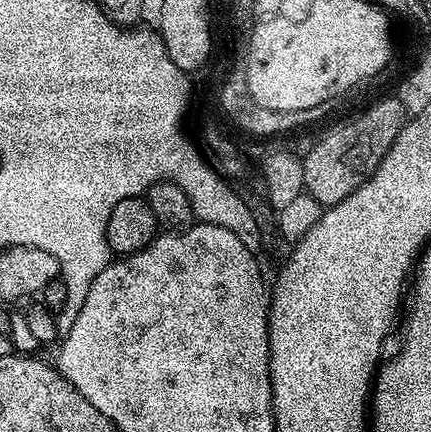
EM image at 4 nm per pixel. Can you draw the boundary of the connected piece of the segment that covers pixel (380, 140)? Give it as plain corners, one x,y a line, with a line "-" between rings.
397,97
379,99
368,111
360,113
348,123
331,127
302,156
303,185
306,194
312,195
324,208
336,207
349,193
353,193
377,169
393,141
401,133
409,113

